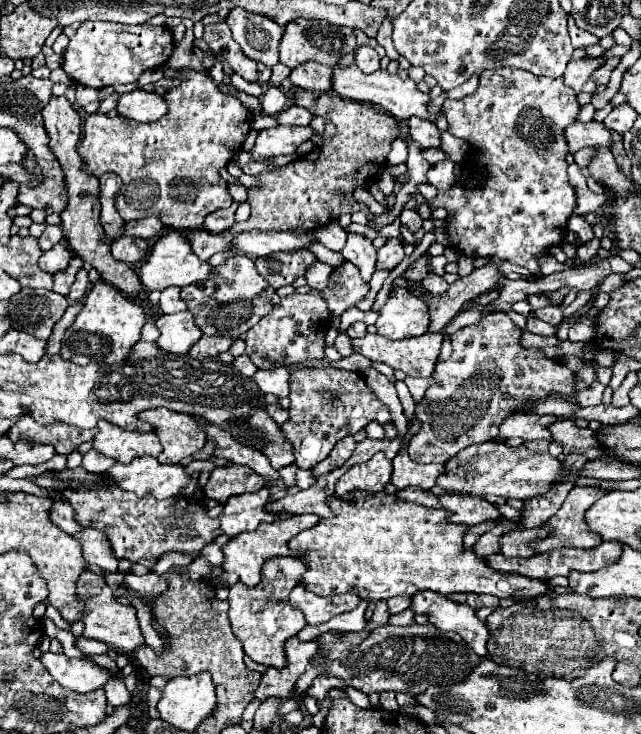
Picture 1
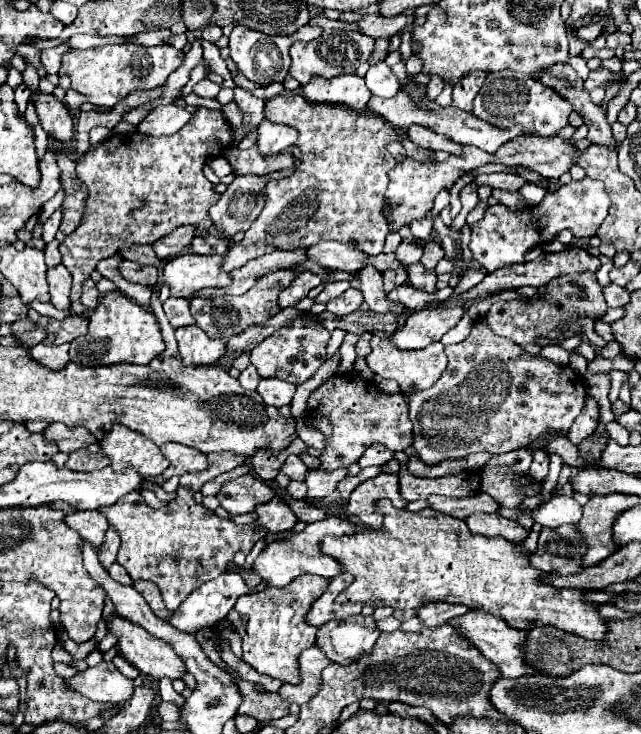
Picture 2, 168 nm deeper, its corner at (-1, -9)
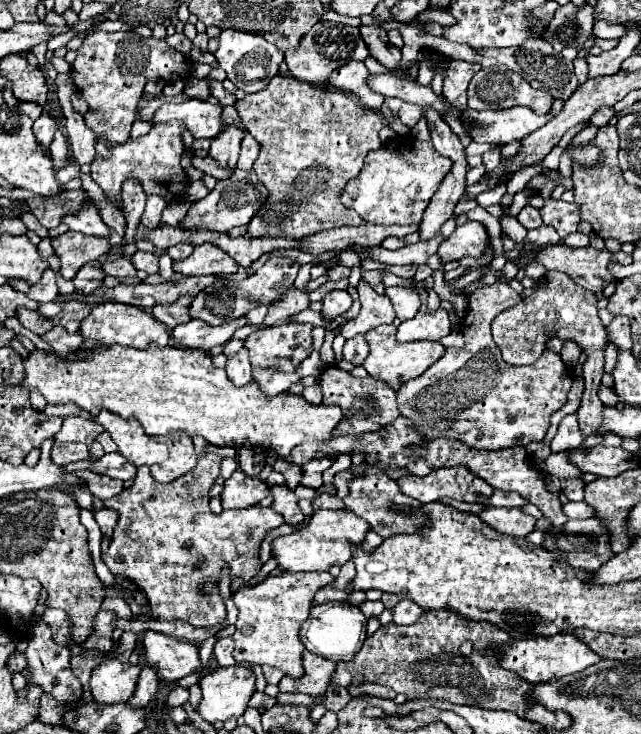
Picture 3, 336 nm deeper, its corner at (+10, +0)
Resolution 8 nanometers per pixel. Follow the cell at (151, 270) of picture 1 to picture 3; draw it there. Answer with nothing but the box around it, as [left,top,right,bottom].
[174,243,238,275]

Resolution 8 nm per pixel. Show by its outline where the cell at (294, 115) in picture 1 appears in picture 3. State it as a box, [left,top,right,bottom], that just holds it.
[236,133,260,171]

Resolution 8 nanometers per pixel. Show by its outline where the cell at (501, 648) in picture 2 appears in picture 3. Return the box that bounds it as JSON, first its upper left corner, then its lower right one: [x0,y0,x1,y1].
[500,635,602,683]

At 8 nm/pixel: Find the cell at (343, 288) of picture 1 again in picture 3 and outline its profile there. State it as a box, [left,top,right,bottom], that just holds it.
[322,289,352,323]

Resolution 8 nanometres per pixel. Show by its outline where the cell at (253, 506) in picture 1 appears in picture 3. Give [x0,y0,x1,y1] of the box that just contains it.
[270,487,304,525]

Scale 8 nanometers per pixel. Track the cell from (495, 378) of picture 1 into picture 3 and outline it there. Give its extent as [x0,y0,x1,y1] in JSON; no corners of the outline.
[396,281,572,449]

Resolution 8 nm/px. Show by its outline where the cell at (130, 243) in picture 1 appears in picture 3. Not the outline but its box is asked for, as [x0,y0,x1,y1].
[102,259,136,277]

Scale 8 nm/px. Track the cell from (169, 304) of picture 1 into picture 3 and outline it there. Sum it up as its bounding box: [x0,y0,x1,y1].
[152,295,192,327]

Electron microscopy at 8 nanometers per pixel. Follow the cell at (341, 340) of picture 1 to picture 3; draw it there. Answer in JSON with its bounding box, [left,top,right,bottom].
[340,283,396,339]

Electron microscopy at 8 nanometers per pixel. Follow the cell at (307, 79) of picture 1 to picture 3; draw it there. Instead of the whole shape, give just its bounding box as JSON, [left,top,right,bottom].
[328,61,384,109]

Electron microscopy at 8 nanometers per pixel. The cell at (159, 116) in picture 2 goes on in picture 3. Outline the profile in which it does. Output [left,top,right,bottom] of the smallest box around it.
[152,99,224,139]

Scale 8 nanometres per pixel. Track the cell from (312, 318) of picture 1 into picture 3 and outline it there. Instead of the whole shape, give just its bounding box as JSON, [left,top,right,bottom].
[244,323,312,373]

